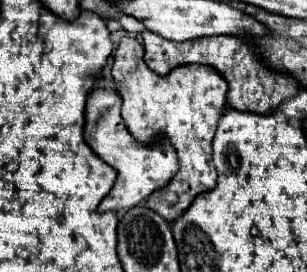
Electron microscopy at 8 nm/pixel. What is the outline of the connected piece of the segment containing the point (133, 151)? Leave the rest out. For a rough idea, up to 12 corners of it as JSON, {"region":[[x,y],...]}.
{"region":[[94,89],[84,139],[118,171],[102,213],[130,209],[178,171],[170,139],[136,141],[120,95]]}

